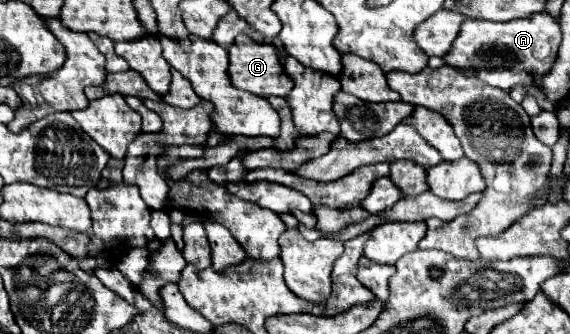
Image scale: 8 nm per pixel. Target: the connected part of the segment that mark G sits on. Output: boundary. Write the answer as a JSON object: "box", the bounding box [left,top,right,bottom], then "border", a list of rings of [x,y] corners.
{"box":[229,36,293,96],"border":[[[241,36],[237,42],[233,42],[229,46],[229,78],[231,84],[239,90],[247,90],[251,94],[257,96],[287,96],[293,82],[291,78],[285,74],[281,62],[279,62],[279,54],[275,52],[273,44],[269,42],[255,42],[249,36]]]}

